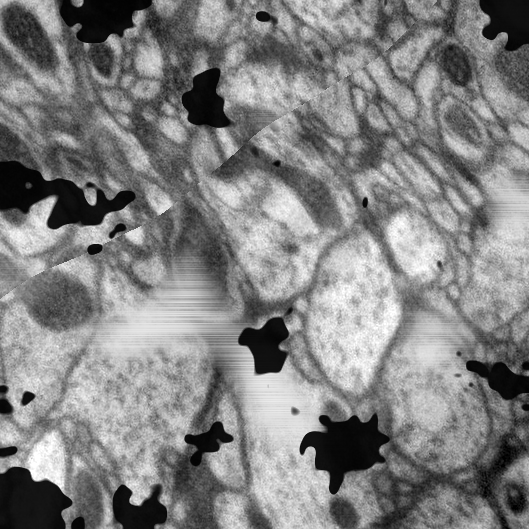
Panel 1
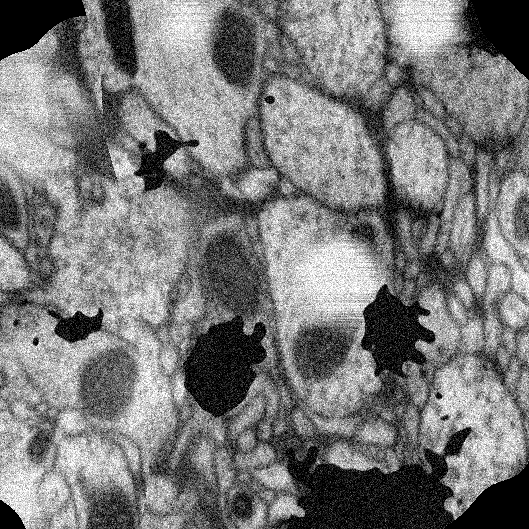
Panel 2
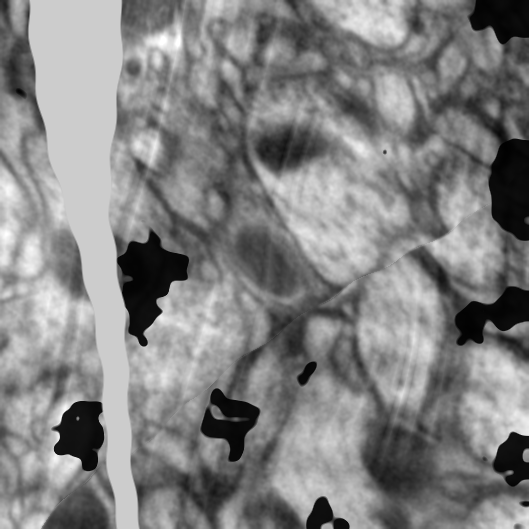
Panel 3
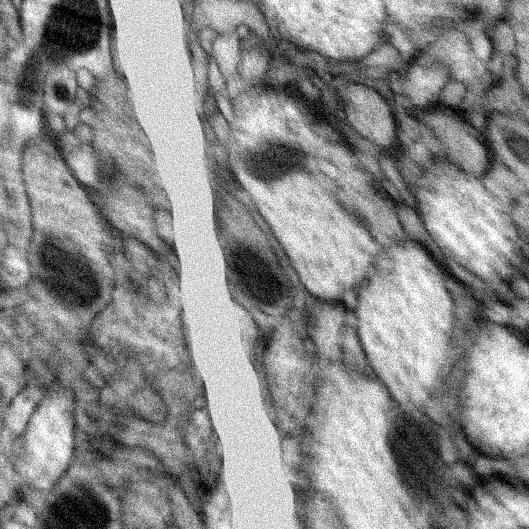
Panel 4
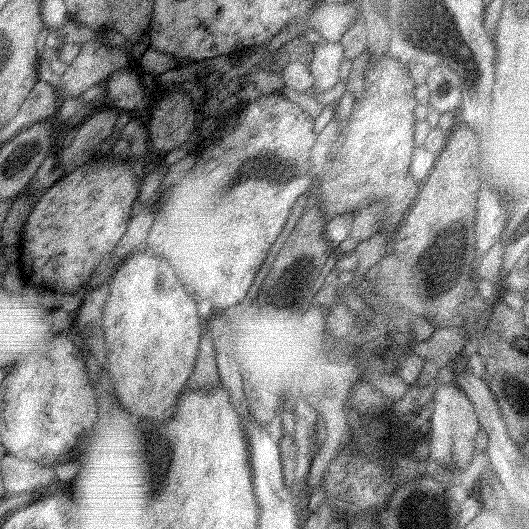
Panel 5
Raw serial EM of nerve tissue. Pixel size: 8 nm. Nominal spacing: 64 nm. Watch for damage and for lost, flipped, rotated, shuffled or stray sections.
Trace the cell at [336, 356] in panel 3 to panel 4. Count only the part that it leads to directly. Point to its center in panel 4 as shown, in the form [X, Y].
[353, 358]

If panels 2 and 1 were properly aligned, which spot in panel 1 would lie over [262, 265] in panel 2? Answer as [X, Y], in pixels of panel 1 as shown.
[235, 261]

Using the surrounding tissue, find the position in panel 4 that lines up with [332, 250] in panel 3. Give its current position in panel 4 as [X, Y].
[319, 258]

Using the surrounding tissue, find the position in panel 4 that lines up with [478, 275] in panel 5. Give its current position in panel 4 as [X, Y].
[31, 279]

